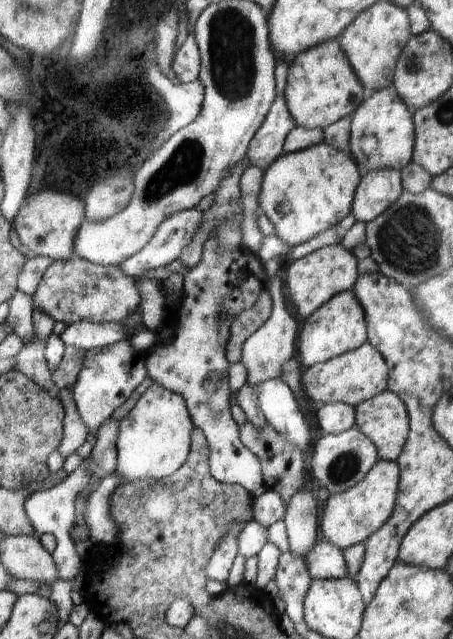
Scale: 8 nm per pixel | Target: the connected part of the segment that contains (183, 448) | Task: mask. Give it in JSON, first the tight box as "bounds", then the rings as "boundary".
{"bounds":[117,382,195,483],"boundary":[[[153,382],[129,415],[120,421],[117,470],[122,475],[122,483],[163,479],[179,471],[190,456],[192,431],[195,428],[185,398]]]}

